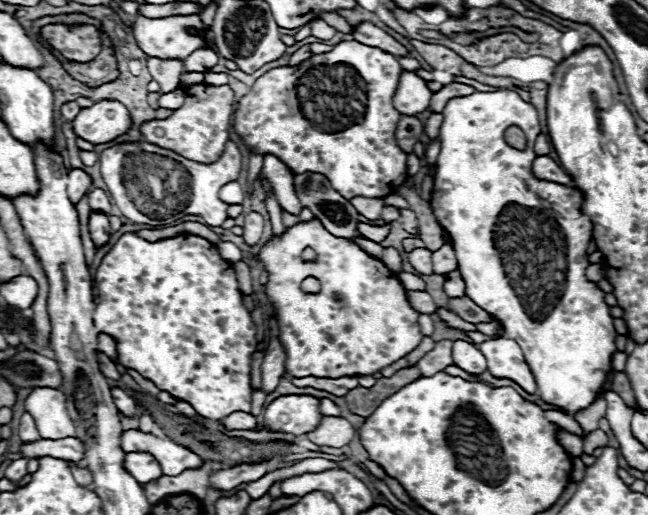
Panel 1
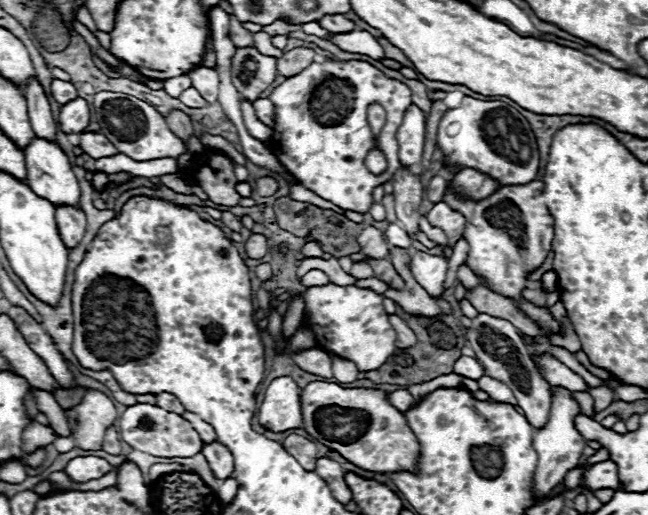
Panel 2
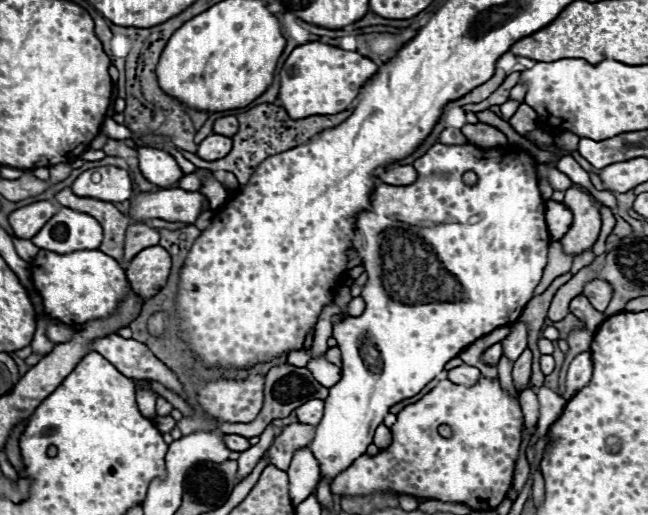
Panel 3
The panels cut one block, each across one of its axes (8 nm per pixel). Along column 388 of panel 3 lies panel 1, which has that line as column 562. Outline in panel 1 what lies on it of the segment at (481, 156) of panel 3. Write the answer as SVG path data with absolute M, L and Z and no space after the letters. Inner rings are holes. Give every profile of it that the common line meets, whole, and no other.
M474 92L470 96L452 98L442 116L440 156L436 162L430 204L436 220L452 238L458 270L466 282L466 296L474 298L478 306L502 324L506 338L514 338L518 346L522 346L524 358L536 378L540 398L560 406L566 416L574 416L602 394L602 386L612 370L612 354L616 352L616 330L610 306L604 300L606 292L586 278L586 250L592 240L592 222L586 216L562 218L562 214L554 214L554 210L534 194L530 182L538 182L532 172L532 162L536 158L534 140L540 134L540 122L536 108L516 92ZM510 126L522 128L528 138L526 150L516 150L504 142L504 132ZM534 262L540 262L540 266L534 268ZM518 286L524 290L524 298L516 294Z

